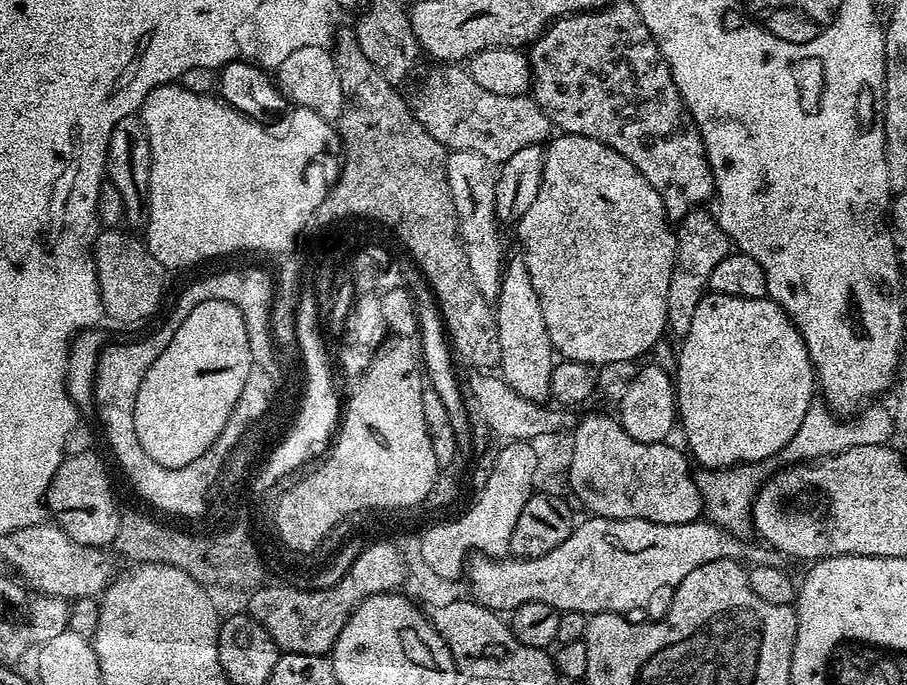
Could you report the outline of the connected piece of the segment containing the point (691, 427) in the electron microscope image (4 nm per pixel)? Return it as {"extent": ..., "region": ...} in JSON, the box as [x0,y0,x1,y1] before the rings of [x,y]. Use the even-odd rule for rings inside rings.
{"extent":[674,294,814,470],"region":[[[706,294],[698,302],[698,310],[694,310],[694,322],[690,322],[690,330],[682,337],[680,348],[680,361],[674,371],[674,387],[676,389],[676,406],[678,409],[678,424],[684,427],[684,436],[692,447],[691,459],[697,460],[700,466],[708,470],[723,470],[738,464],[754,464],[768,462],[772,455],[783,453],[784,448],[794,438],[798,426],[802,426],[802,418],[813,407],[812,384],[814,388],[814,369],[812,360],[808,356],[808,347],[795,324],[784,311],[772,300],[747,300],[746,298],[734,298],[733,296],[717,296]]]}

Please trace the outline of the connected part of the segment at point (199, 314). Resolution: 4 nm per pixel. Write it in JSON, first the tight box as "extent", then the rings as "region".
{"extent":[136,300,254,468],"region":[[[208,300],[202,302],[194,310],[190,310],[186,322],[176,326],[176,331],[172,334],[172,341],[165,346],[162,354],[158,354],[158,358],[148,367],[148,373],[144,375],[144,380],[140,383],[136,402],[136,430],[146,454],[150,454],[151,458],[159,460],[162,467],[166,468],[182,468],[186,462],[200,459],[209,451],[208,444],[217,443],[220,440],[222,430],[242,394],[242,386],[246,386],[248,375],[253,370],[254,361],[250,354],[250,342],[246,338],[246,322],[242,322],[242,314],[238,314],[234,305],[228,301]]]}

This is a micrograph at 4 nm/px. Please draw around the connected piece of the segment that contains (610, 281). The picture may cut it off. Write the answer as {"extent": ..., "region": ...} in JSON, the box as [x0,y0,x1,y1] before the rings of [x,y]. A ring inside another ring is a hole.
{"extent":[520,134,676,366],"region":[[[571,134],[557,135],[557,140],[543,149],[544,168],[540,171],[540,189],[530,202],[530,206],[523,209],[520,220],[520,244],[524,247],[522,259],[528,267],[528,273],[532,279],[534,290],[538,294],[538,302],[542,310],[542,318],[546,322],[548,337],[553,349],[565,360],[577,360],[583,364],[599,366],[599,364],[620,364],[623,360],[636,360],[643,352],[648,352],[660,340],[660,335],[665,335],[668,315],[666,314],[666,290],[670,290],[670,274],[676,257],[676,238],[673,225],[664,213],[662,198],[638,174],[622,154],[610,150],[602,142],[591,140],[585,136],[573,136]]]}

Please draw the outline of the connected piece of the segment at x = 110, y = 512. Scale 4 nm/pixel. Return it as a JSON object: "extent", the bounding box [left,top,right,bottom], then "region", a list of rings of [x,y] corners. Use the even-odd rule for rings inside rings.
{"extent":[46,452,121,549],"region":[[[92,452],[65,455],[48,487],[46,508],[51,515],[52,512],[56,515],[54,520],[60,529],[76,543],[103,549],[111,545],[118,534],[121,509],[116,508],[112,484]]]}

